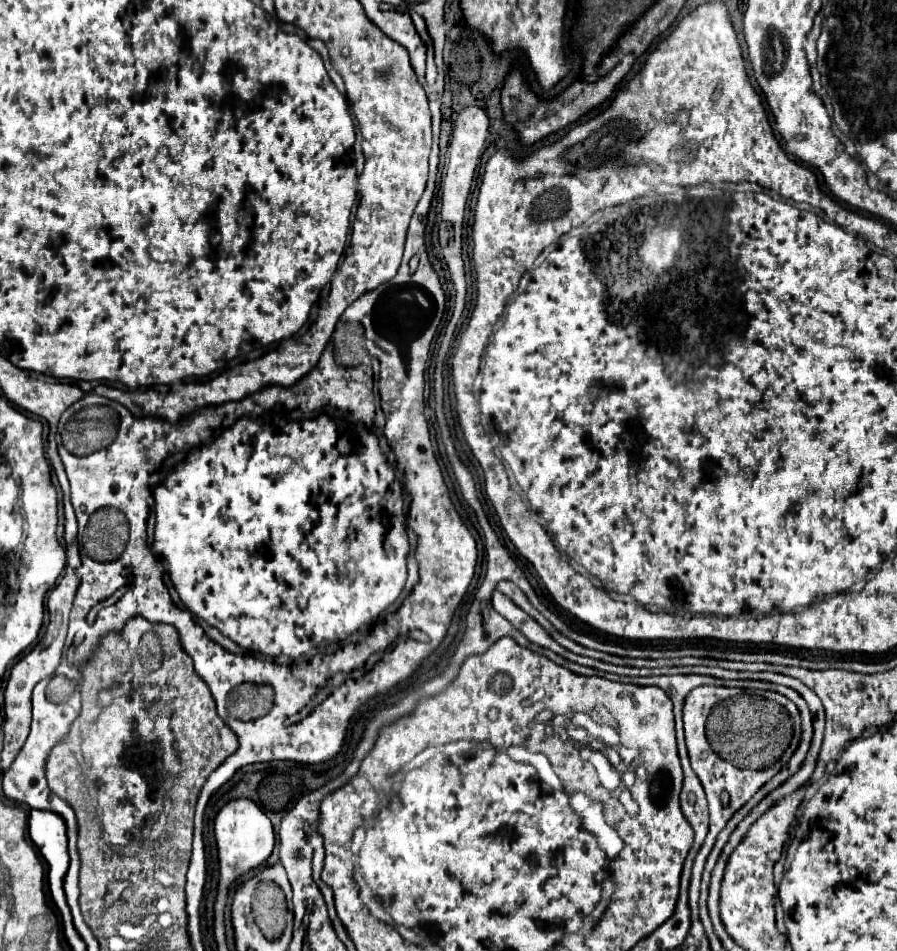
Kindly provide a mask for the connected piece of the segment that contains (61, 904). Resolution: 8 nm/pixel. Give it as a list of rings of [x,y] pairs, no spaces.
[[[31,810],[29,814],[29,838],[45,858],[49,872],[47,884],[49,894],[59,908],[59,912],[69,910],[65,902],[65,892],[61,888],[61,880],[65,878],[65,868],[69,868],[67,856],[67,836],[65,836],[65,822],[55,812],[37,812]]]

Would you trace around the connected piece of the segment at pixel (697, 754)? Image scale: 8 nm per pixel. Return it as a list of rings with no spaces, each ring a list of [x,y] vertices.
[[[699,686],[685,698],[683,722],[691,766],[705,788],[711,816],[709,834],[695,858],[689,886],[689,894],[699,894],[705,860],[717,840],[717,834],[725,828],[729,818],[743,808],[753,794],[769,782],[779,768],[783,768],[785,762],[789,762],[799,742],[801,716],[797,706],[777,692]]]

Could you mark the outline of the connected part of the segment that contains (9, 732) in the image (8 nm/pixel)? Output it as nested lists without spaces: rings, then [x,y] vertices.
[[[71,598],[65,600],[47,600],[47,610],[49,610],[49,626],[43,634],[43,638],[37,642],[37,646],[23,658],[19,660],[19,664],[15,664],[11,668],[11,676],[7,680],[7,688],[5,688],[5,722],[3,722],[3,752],[1,752],[1,770],[9,770],[9,766],[13,764],[13,760],[17,758],[21,746],[27,740],[29,734],[29,724],[31,724],[31,708],[29,708],[29,700],[31,700],[31,692],[35,688],[35,684],[43,678],[51,678],[59,660],[61,660],[61,652],[63,652],[63,642],[65,642],[65,632],[67,632],[67,620],[69,620],[69,612],[71,612]]]

